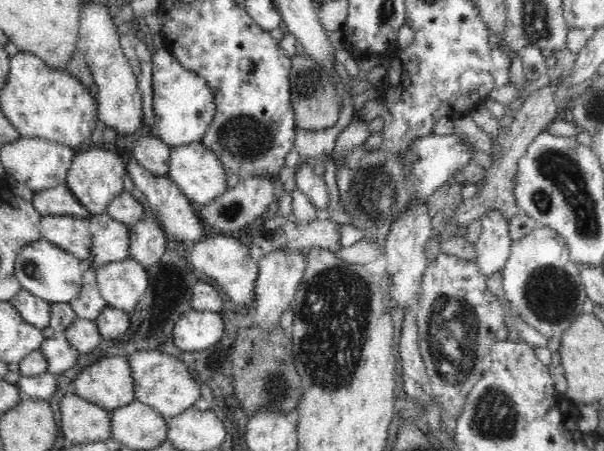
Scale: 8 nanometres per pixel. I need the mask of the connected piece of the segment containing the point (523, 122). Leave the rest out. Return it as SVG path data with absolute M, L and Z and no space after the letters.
M553 83L549 87L541 87L538 91L533 92L526 101L520 105L518 112L515 114L515 120L510 128L505 131L495 128L495 117L490 113L485 105L476 107L472 110L472 119L475 124L485 131L492 138L496 138L500 151L498 158L492 163L485 178L479 182L479 193L472 199L465 199L464 203L453 213L453 219L463 226L468 226L473 220L481 218L490 208L498 209L507 221L510 221L521 211L514 197L514 185L511 179L517 176L518 161L525 155L528 145L538 140L540 135L547 132L549 125L557 119L557 101L556 92L558 85Z

